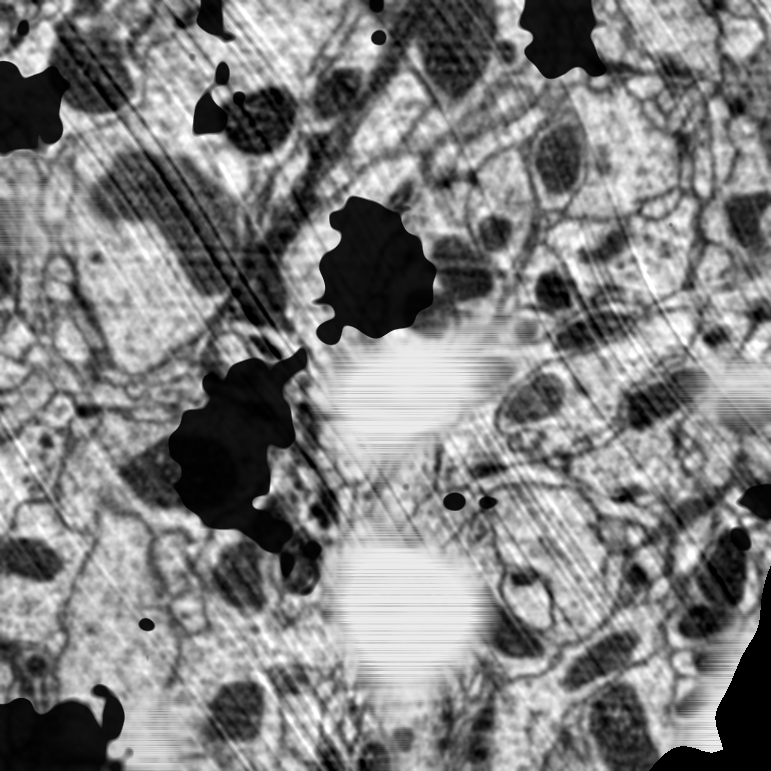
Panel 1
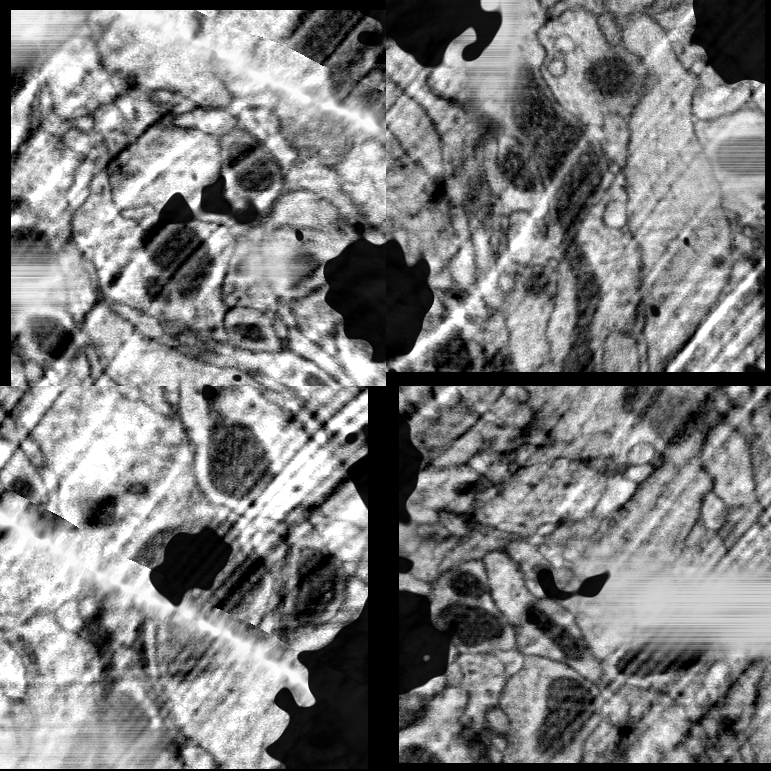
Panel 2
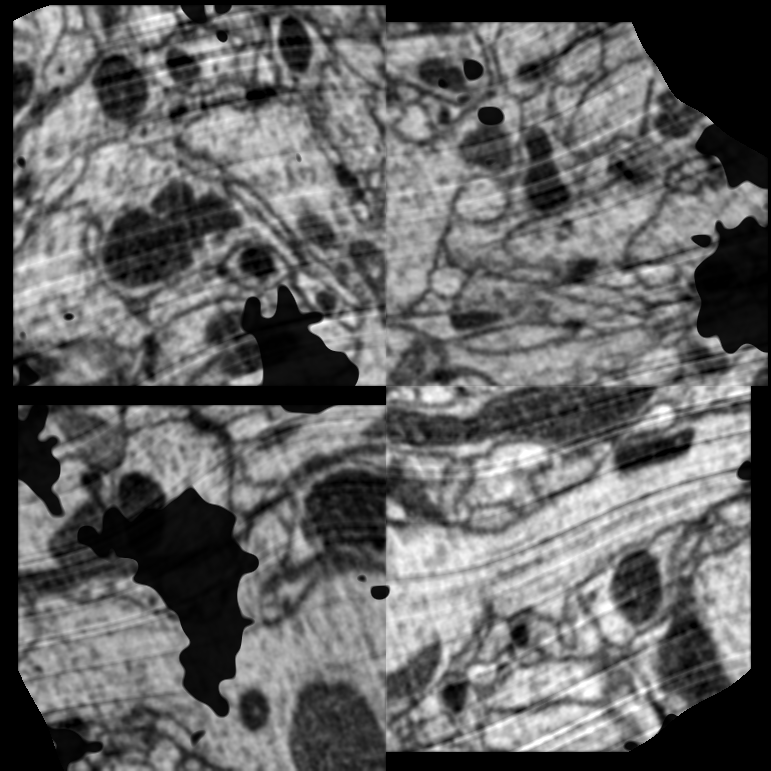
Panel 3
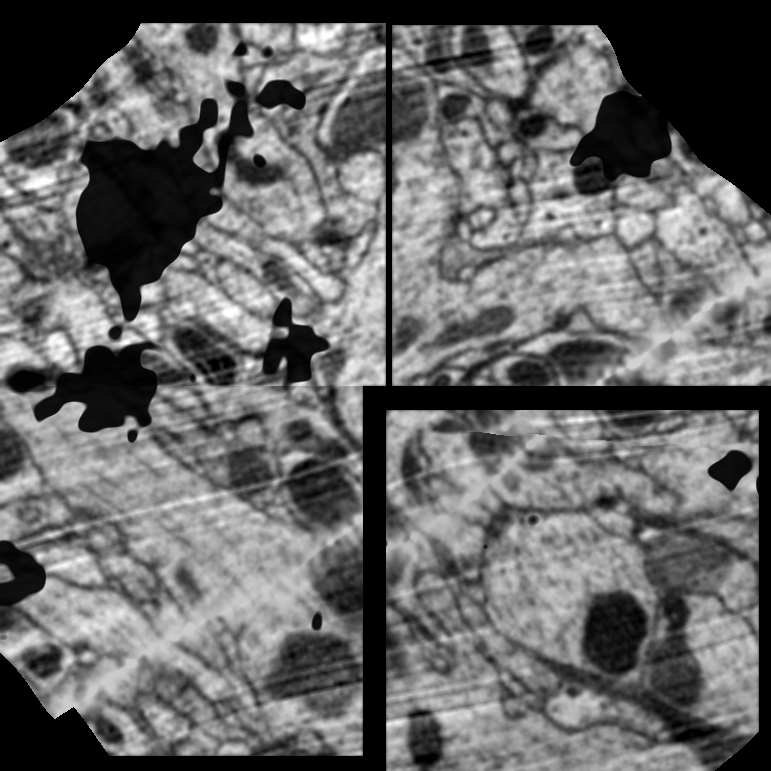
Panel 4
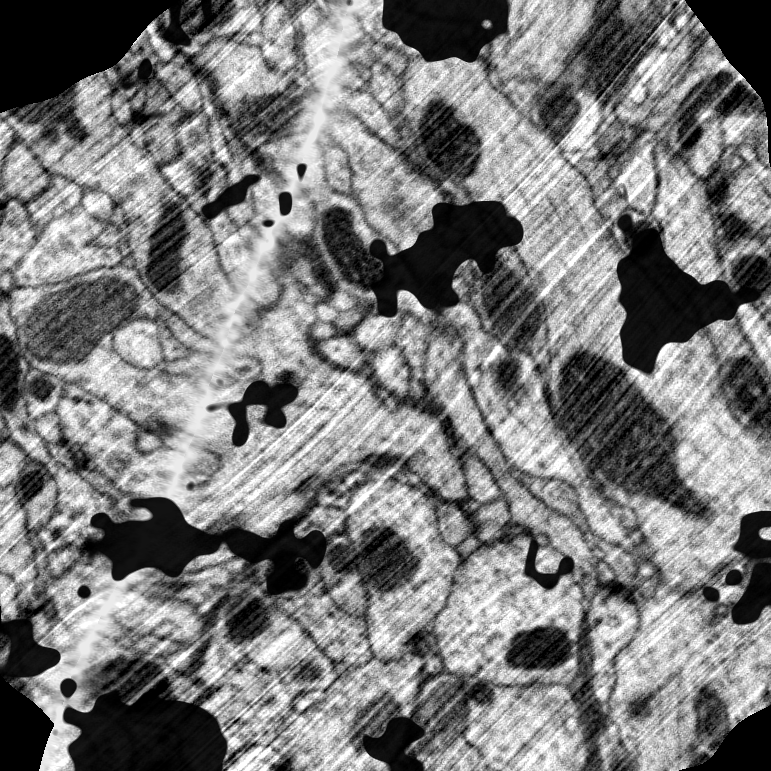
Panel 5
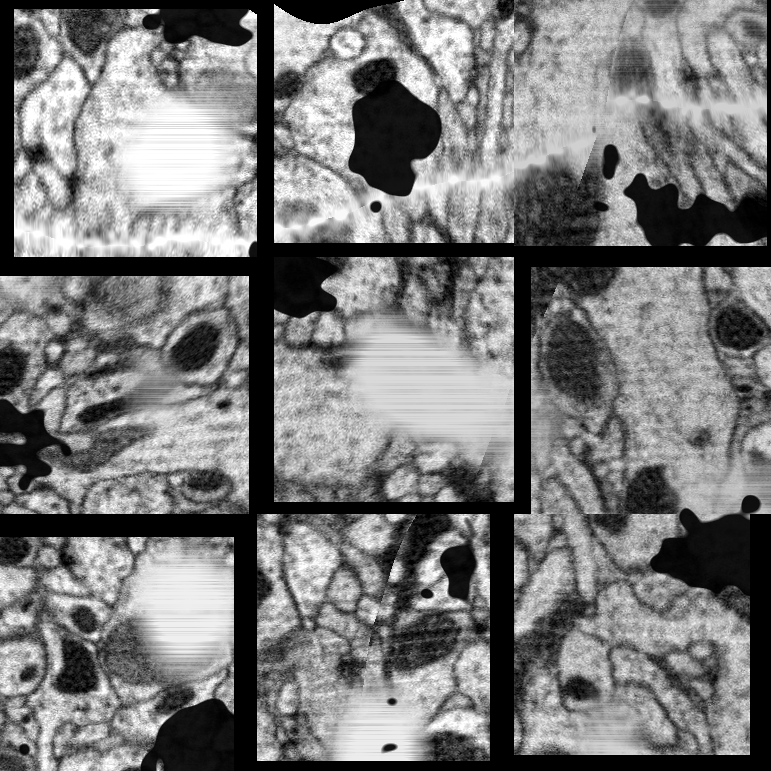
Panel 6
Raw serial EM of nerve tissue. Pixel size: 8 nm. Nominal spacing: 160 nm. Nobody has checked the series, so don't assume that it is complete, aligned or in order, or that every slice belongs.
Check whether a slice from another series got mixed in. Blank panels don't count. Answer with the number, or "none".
none

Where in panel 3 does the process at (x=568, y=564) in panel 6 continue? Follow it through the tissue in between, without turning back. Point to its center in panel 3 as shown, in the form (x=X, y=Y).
(x=660, y=418)

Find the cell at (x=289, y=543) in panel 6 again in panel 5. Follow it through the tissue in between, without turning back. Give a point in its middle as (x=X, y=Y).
(x=230, y=245)

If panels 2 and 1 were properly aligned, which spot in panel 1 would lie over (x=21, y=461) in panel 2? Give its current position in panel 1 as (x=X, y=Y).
(x=339, y=75)

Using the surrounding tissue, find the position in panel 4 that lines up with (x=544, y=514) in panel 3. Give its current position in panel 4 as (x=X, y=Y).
(x=121, y=432)

